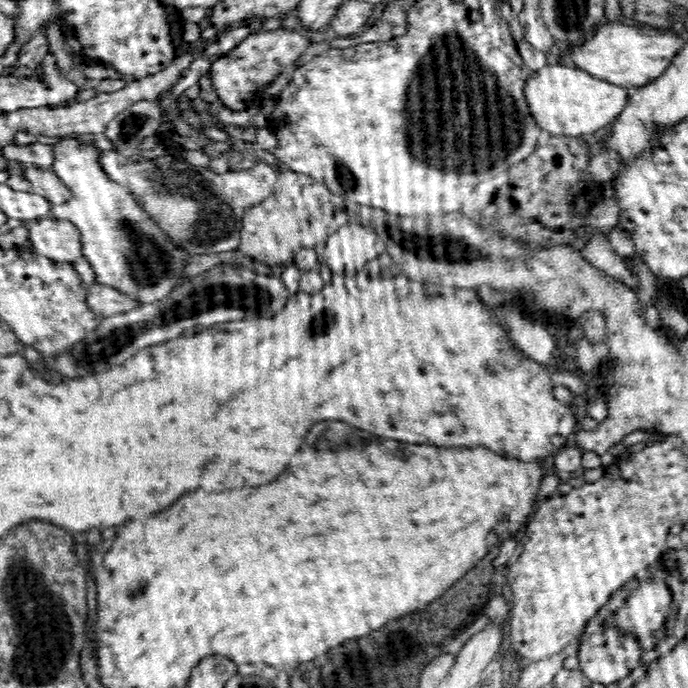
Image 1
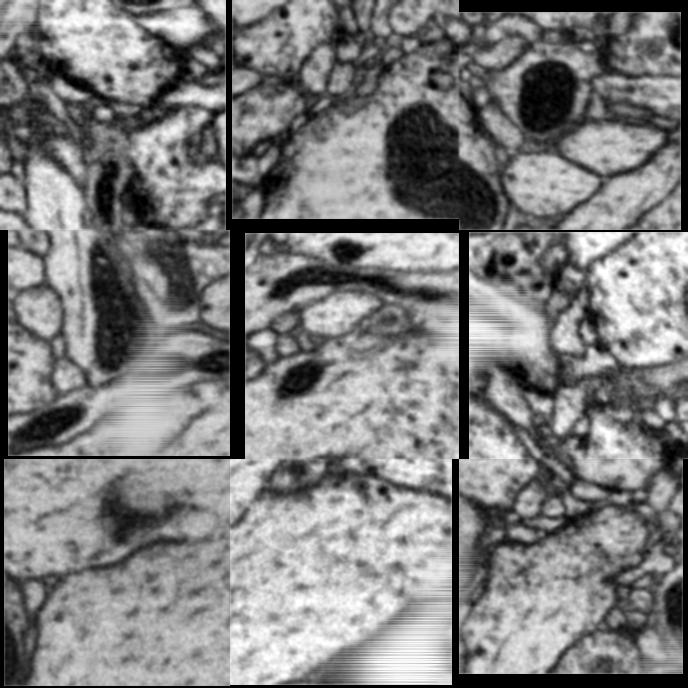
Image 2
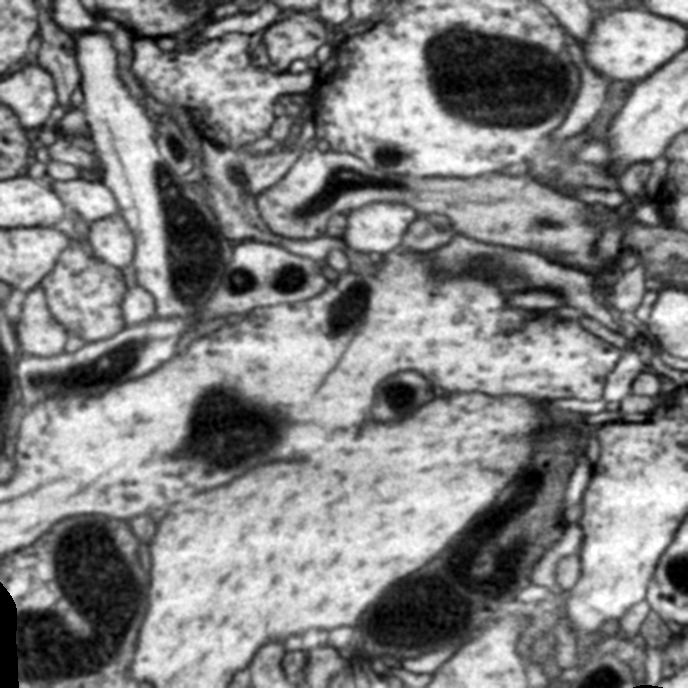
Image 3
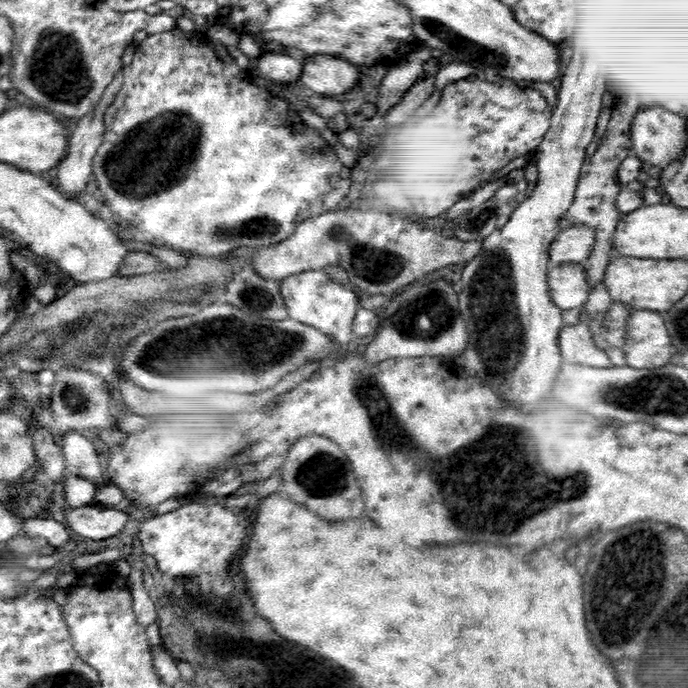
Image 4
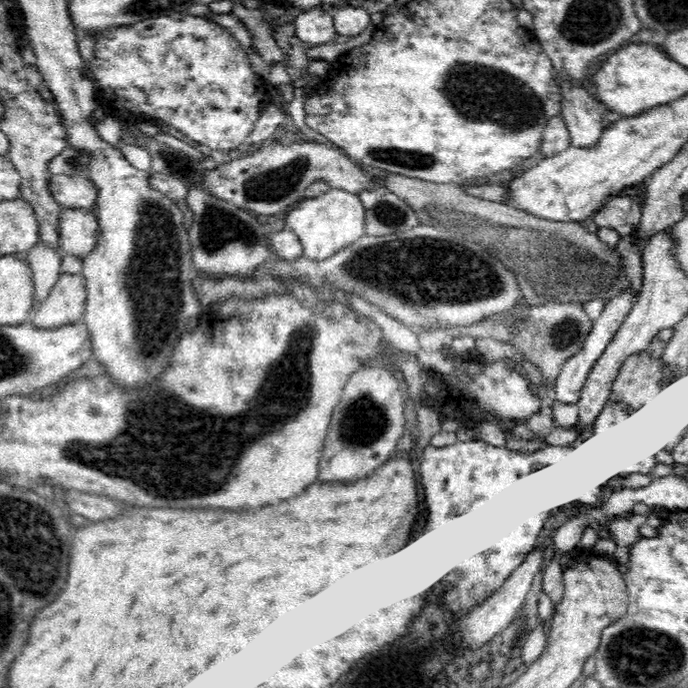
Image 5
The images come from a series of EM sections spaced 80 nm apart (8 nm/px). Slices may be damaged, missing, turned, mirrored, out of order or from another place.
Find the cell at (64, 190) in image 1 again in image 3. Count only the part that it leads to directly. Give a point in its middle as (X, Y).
(63, 151)

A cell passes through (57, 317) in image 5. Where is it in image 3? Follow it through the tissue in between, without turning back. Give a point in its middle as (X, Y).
(138, 305)

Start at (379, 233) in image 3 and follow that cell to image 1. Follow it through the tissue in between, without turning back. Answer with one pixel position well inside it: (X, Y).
(350, 249)

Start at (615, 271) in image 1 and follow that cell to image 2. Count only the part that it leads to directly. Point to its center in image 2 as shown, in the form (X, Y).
(566, 338)

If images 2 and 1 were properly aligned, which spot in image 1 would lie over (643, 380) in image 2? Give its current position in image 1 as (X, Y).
(677, 285)

